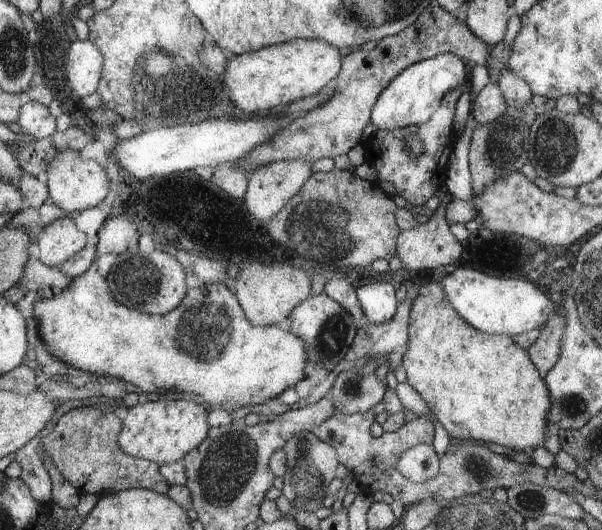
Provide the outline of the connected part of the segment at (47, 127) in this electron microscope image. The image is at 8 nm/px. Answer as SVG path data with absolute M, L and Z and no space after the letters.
M26 100L17 121L21 133L28 133L34 139L44 139L57 132L55 117L50 113L49 106Z

